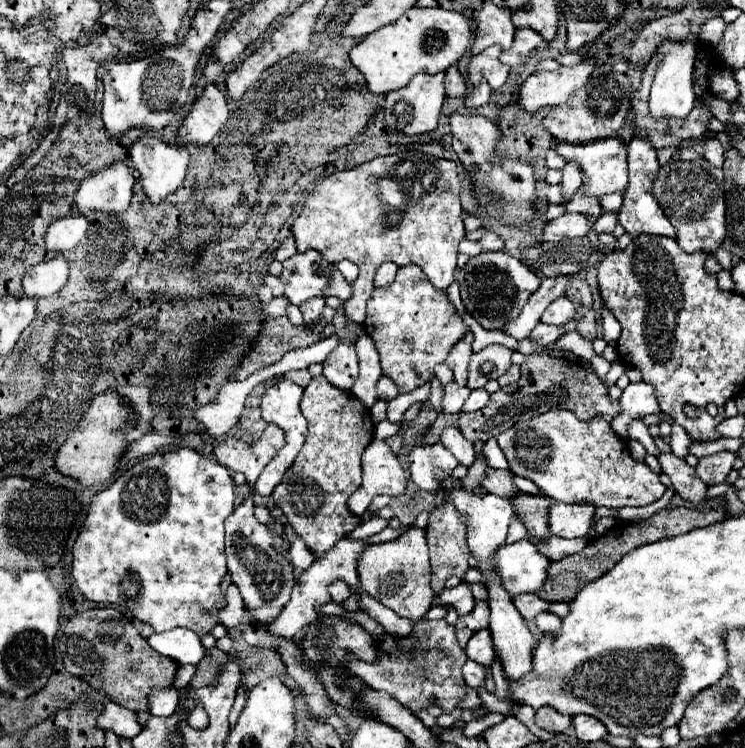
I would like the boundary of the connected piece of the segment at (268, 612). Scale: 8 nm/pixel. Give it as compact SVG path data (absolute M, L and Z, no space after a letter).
M242 501L242 505L238 505L226 521L226 563L228 573L232 575L232 583L240 589L240 595L244 597L244 607L250 617L260 625L268 625L288 603L292 585L296 581L292 575L294 567L280 553L276 553L268 527L256 521L252 509L254 503Z

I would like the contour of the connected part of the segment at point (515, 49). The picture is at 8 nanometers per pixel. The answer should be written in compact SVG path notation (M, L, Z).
M516 29L516 35L514 35L514 43L508 51L502 51L500 53L500 61L504 61L504 65L510 65L510 67L516 67L520 65L526 55L538 47L542 47L542 37L540 33L532 31L532 29Z

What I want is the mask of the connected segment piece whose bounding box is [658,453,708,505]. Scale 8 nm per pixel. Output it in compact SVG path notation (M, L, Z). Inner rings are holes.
M662 453L658 457L662 465L662 473L672 479L674 491L692 505L702 505L708 499L708 485L696 475L694 467L690 467L684 459L676 457L674 453Z

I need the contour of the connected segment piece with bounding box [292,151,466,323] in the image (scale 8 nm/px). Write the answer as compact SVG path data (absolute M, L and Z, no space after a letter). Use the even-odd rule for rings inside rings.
M402 151L396 155L376 157L352 169L334 171L330 177L322 179L314 187L314 191L308 195L304 211L294 221L292 233L296 239L296 249L298 253L306 253L308 249L314 249L330 263L348 259L358 265L358 279L352 285L350 299L344 303L344 311L348 319L356 323L364 323L368 299L371 298L375 288L374 271L384 261L392 261L398 267L418 265L426 273L428 281L432 281L432 285L444 293L454 283L458 243L466 235L462 225L462 207L460 207L458 193L460 193L458 165L454 161L438 159L434 155L426 155L418 151Z

